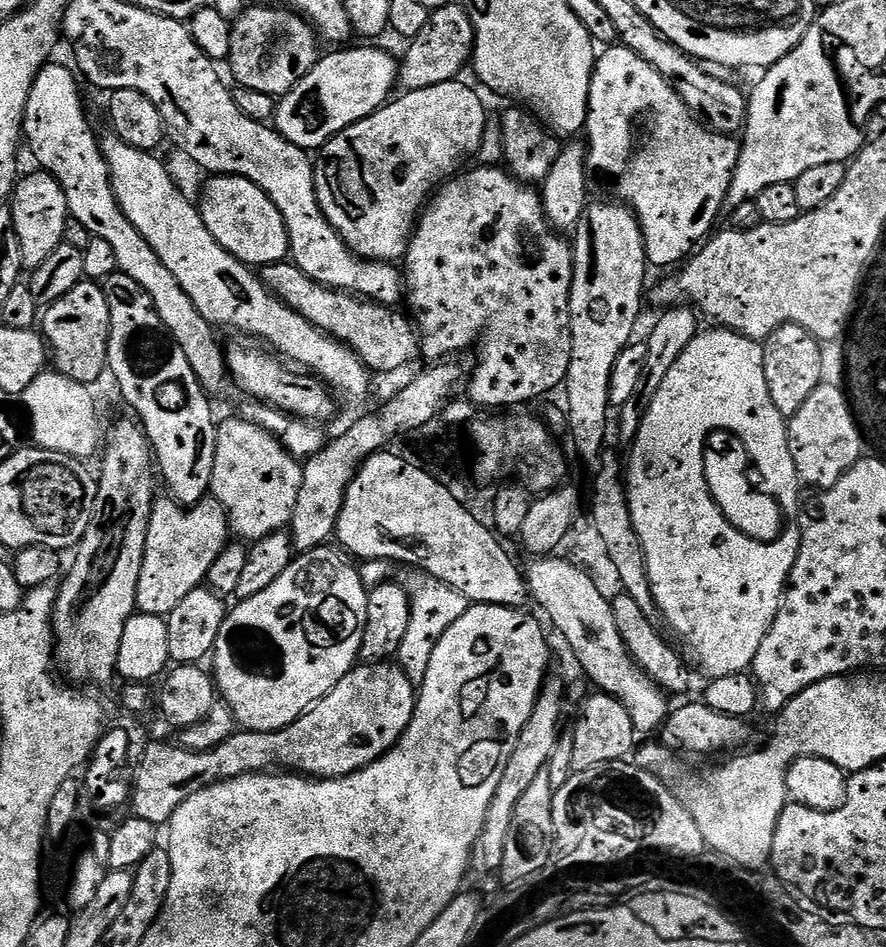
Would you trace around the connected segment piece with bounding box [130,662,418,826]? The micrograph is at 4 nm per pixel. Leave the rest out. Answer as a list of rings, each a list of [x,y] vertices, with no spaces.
[[[364,662],[352,669],[344,675],[338,682],[338,686],[334,686],[334,690],[330,690],[317,702],[313,704],[303,716],[296,719],[293,724],[286,726],[282,730],[274,730],[273,732],[249,732],[247,730],[238,730],[230,738],[226,738],[226,742],[222,742],[222,746],[218,746],[209,752],[187,752],[185,748],[172,744],[156,744],[149,743],[148,750],[140,761],[140,766],[136,770],[136,782],[134,785],[134,795],[130,801],[131,807],[134,809],[135,815],[140,816],[146,822],[157,826],[167,825],[168,819],[174,814],[174,810],[178,806],[182,806],[182,802],[186,802],[186,798],[190,794],[194,794],[198,790],[202,790],[205,784],[217,784],[219,780],[229,780],[230,778],[238,778],[245,776],[251,772],[271,773],[273,770],[287,770],[292,774],[303,774],[313,778],[322,780],[337,780],[343,776],[354,774],[358,770],[362,770],[367,764],[372,764],[379,756],[391,750],[393,746],[400,741],[400,736],[406,730],[406,726],[410,726],[410,718],[416,709],[416,697],[418,695],[417,685],[412,683],[411,678],[406,675],[396,662]]]

